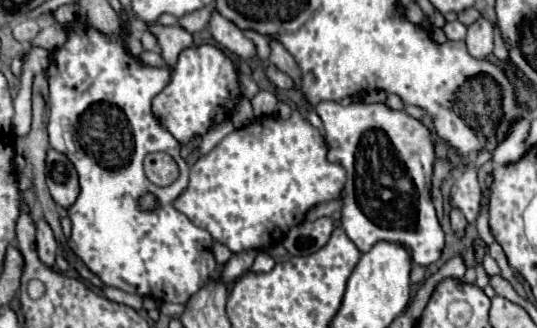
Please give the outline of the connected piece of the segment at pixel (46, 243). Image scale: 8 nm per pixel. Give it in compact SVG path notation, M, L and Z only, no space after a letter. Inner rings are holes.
M42 219L36 223L38 227L38 257L44 265L54 267L54 257L56 257L56 241L52 235L52 229L48 227L48 223Z

